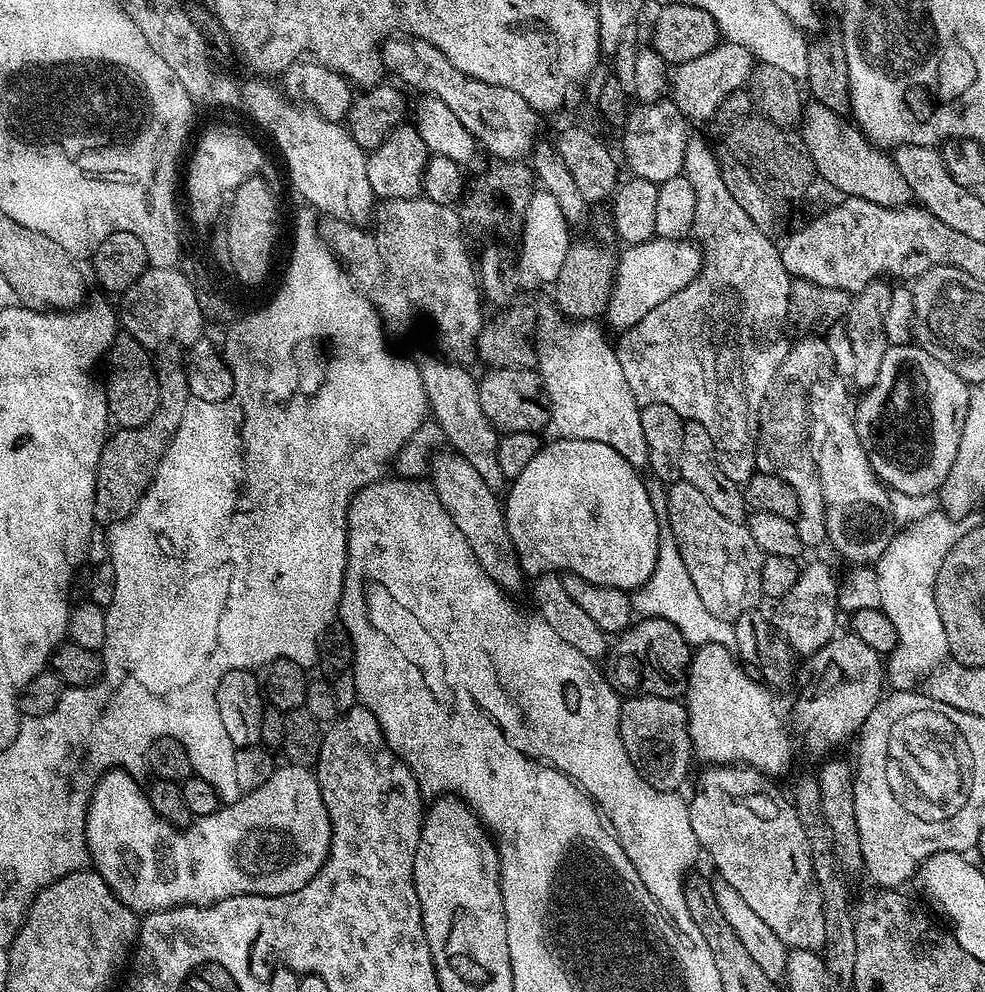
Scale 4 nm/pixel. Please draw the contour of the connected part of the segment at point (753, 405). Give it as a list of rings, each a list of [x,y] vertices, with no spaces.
[[[692,136],[685,142],[682,172],[683,175],[688,177],[690,186],[694,186],[694,216],[691,231],[696,232],[697,237],[695,236],[695,239],[702,249],[700,272],[682,290],[678,290],[670,298],[666,298],[666,302],[654,306],[654,310],[650,310],[650,314],[646,314],[646,318],[642,318],[633,328],[629,328],[627,332],[623,333],[619,337],[620,344],[615,345],[615,350],[618,354],[618,362],[622,364],[622,374],[626,374],[626,383],[630,385],[630,394],[634,394],[637,405],[665,404],[670,406],[670,410],[674,410],[679,416],[683,416],[685,421],[693,420],[702,426],[706,426],[706,431],[710,434],[710,438],[714,438],[714,446],[719,453],[718,466],[722,466],[726,478],[730,478],[736,484],[742,486],[757,471],[756,436],[759,433],[759,404],[762,402],[772,379],[780,373],[782,362],[788,357],[790,340],[784,337],[784,326],[786,327],[789,323],[787,302],[790,298],[793,277],[788,275],[786,266],[780,257],[779,247],[775,243],[772,245],[773,237],[767,232],[758,230],[758,226],[754,226],[754,222],[750,222],[746,210],[742,210],[742,206],[738,206],[738,202],[734,202],[730,190],[726,190],[726,182],[722,182],[722,174],[720,173],[720,157],[715,151],[712,153],[711,146],[702,137]]]

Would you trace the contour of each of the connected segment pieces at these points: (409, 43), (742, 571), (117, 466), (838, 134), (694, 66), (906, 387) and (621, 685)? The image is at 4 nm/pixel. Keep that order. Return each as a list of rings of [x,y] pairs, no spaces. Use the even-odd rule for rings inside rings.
[[[396,34],[382,45],[384,67],[389,73],[409,76],[412,80],[424,80],[425,89],[441,97],[446,106],[470,130],[481,145],[484,144],[500,162],[520,162],[533,151],[532,139],[536,136],[538,114],[514,90],[497,84],[482,84],[471,78],[458,78],[458,73],[449,60],[430,42]]]
[[[685,480],[669,483],[666,495],[666,524],[676,539],[682,562],[686,562],[686,570],[690,570],[690,582],[694,582],[694,590],[698,590],[702,606],[706,606],[714,618],[733,622],[738,614],[746,614],[746,610],[757,607],[764,596],[762,562],[765,554],[751,537],[747,523],[730,522],[730,518],[718,514],[718,510],[702,498],[702,493]]]
[[[172,343],[157,347],[154,352],[156,377],[158,378],[158,410],[146,422],[137,428],[117,427],[105,439],[98,466],[96,467],[96,485],[94,486],[94,518],[97,525],[111,526],[125,520],[144,497],[144,491],[152,483],[156,468],[163,458],[172,435],[182,422],[182,414],[190,399],[188,394],[188,374],[181,351]]]
[[[813,98],[803,105],[798,135],[814,162],[817,177],[821,181],[824,179],[830,187],[837,188],[844,198],[862,198],[887,208],[907,205],[913,194],[906,178],[902,178],[895,159],[887,151],[869,144],[858,128],[844,128],[844,118],[841,113],[830,110],[830,106],[822,106]]]
[[[717,43],[706,54],[690,58],[690,62],[675,65],[670,76],[670,100],[676,103],[675,111],[681,117],[689,116],[698,120],[708,116],[715,117],[718,106],[730,93],[741,91],[748,83],[748,75],[754,67],[754,55],[751,49],[742,44]]]
[[[915,343],[910,344],[889,344],[886,354],[882,354],[882,364],[880,366],[880,377],[872,383],[870,390],[863,393],[864,400],[855,401],[854,419],[856,422],[856,433],[862,442],[862,446],[868,455],[870,466],[876,472],[876,477],[880,483],[891,489],[892,492],[901,492],[907,496],[932,496],[939,493],[940,487],[946,482],[946,474],[950,474],[950,466],[954,466],[954,454],[958,454],[958,442],[962,434],[962,422],[966,418],[966,406],[968,405],[968,381],[961,378],[960,373],[950,370],[946,366],[942,366],[942,362],[938,362],[938,358],[934,358],[930,354],[926,354],[926,350],[922,350]]]
[[[640,618],[619,633],[615,640],[603,661],[602,671],[608,685],[621,697],[657,696],[671,700],[683,693],[690,645],[673,624],[665,620]]]

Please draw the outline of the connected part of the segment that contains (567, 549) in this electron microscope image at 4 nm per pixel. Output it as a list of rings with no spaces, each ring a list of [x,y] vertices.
[[[567,438],[553,439],[553,444],[545,443],[534,458],[530,458],[526,470],[518,474],[518,478],[511,481],[507,489],[508,497],[503,497],[502,507],[504,510],[504,525],[512,539],[512,545],[516,551],[516,557],[520,563],[520,569],[524,572],[525,577],[535,578],[543,572],[574,572],[582,574],[582,578],[590,578],[590,582],[598,582],[604,586],[614,586],[625,590],[635,590],[643,584],[644,579],[650,575],[654,568],[654,562],[658,556],[658,546],[660,545],[660,534],[662,531],[661,517],[654,510],[650,502],[648,493],[648,484],[640,481],[637,469],[618,450],[614,450],[609,444],[594,442],[593,440],[570,440]]]

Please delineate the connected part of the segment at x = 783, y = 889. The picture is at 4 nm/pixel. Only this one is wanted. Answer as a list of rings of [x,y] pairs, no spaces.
[[[716,766],[709,776],[700,780],[701,788],[687,801],[690,825],[701,849],[712,859],[715,871],[738,894],[742,894],[746,906],[782,938],[789,949],[801,948],[811,952],[820,952],[826,942],[825,923],[823,921],[823,902],[819,886],[815,880],[811,864],[811,848],[806,833],[798,820],[793,805],[779,804],[772,796],[764,792],[751,792],[748,788],[760,788],[766,783],[765,777],[751,766]]]

